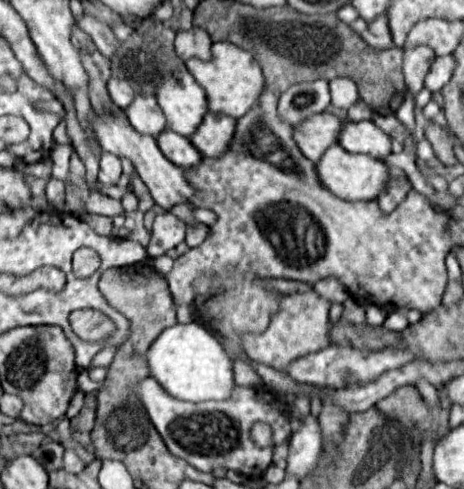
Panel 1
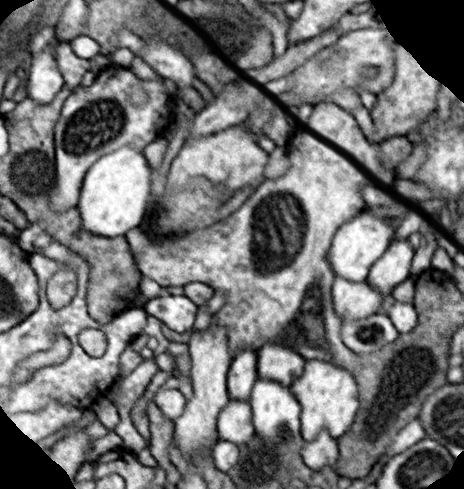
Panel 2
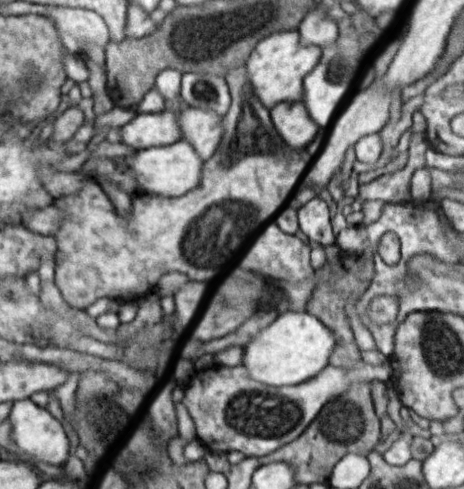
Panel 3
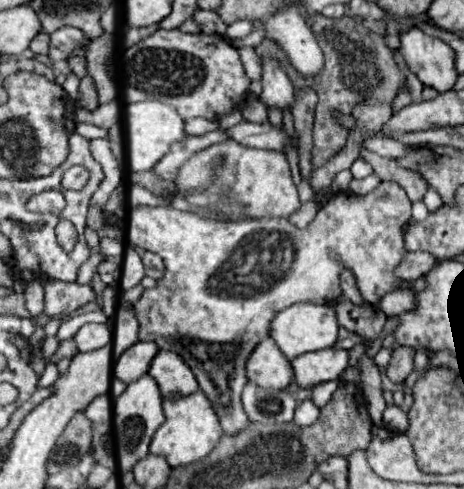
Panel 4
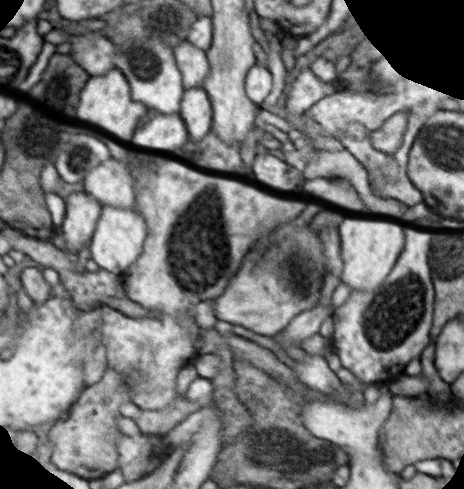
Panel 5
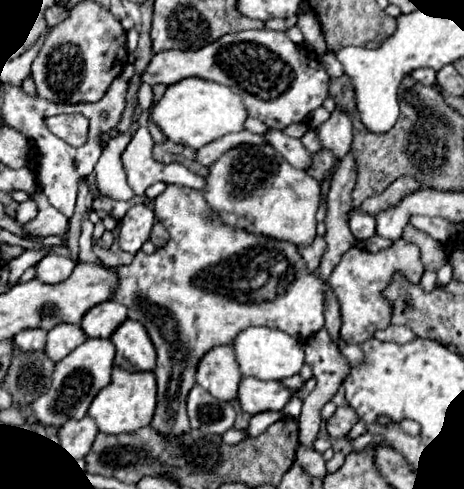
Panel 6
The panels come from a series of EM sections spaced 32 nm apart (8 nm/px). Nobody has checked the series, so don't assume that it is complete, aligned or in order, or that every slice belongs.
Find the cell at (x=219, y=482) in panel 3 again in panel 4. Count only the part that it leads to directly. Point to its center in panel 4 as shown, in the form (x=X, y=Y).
(x=207, y=1)

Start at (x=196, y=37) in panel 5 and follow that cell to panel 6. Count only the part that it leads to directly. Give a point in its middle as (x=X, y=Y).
(x=31, y=339)

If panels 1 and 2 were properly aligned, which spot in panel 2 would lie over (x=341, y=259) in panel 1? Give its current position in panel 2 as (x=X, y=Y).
(x=301, y=180)

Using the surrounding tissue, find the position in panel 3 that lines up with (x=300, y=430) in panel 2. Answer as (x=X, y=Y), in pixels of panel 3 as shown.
(x=319, y=63)

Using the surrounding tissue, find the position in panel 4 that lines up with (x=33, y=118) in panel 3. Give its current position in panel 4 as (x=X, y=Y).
(x=437, y=368)

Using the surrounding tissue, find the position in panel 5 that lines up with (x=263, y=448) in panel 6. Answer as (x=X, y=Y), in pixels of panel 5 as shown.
(x=28, y=198)

